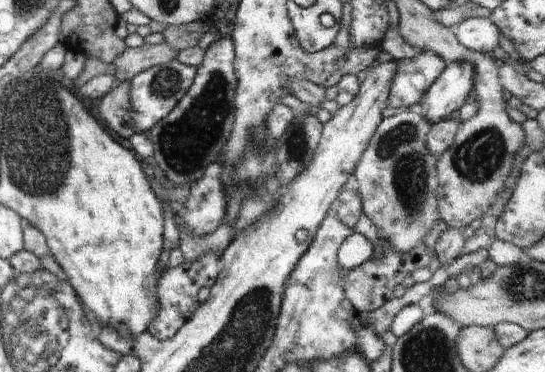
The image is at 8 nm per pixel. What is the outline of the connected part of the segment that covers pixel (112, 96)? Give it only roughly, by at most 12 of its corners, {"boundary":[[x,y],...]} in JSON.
{"boundary":[[130,80],[101,97],[99,114],[122,137],[140,133],[134,123]]}

